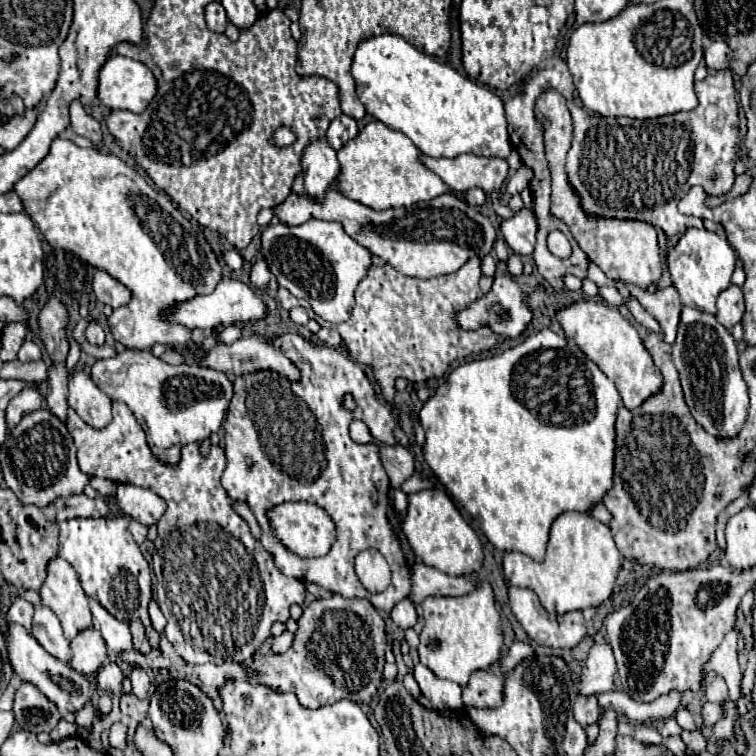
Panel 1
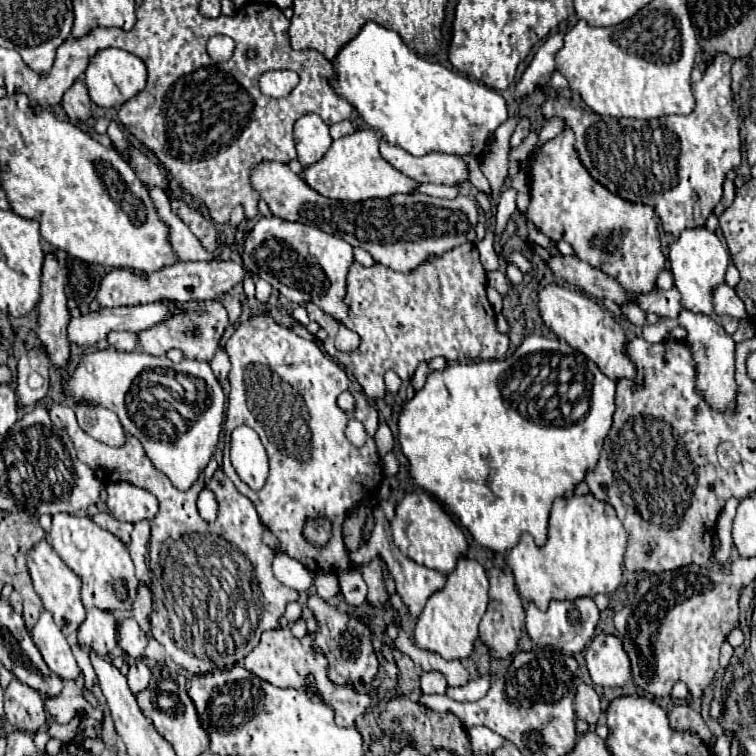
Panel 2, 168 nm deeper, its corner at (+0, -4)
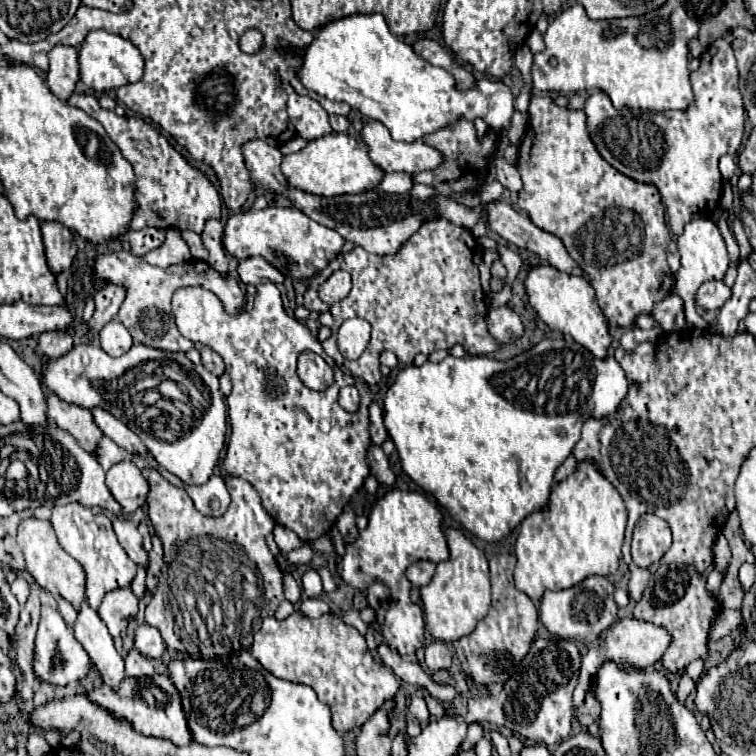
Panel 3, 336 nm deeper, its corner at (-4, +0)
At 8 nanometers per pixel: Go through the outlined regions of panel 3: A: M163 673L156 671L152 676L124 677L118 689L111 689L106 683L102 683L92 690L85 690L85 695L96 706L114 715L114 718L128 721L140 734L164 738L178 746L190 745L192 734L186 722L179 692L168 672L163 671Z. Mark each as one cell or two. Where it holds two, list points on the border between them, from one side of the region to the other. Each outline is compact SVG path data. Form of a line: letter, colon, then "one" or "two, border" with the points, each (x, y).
A: one

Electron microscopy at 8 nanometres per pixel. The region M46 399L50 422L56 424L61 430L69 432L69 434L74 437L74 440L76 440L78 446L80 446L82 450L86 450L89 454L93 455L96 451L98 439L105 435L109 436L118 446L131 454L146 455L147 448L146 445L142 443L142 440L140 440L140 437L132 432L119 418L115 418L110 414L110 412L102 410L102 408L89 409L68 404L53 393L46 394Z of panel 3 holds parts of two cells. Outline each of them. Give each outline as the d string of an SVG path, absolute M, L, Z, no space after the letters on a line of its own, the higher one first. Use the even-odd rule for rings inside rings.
M53 393L46 394L46 399L50 422L69 432L82 450L93 455L103 432L98 428L91 409L68 404Z
M102 408L91 409L91 412L103 435L109 436L118 446L131 454L146 455L146 445L119 418L115 418L110 412L102 410Z

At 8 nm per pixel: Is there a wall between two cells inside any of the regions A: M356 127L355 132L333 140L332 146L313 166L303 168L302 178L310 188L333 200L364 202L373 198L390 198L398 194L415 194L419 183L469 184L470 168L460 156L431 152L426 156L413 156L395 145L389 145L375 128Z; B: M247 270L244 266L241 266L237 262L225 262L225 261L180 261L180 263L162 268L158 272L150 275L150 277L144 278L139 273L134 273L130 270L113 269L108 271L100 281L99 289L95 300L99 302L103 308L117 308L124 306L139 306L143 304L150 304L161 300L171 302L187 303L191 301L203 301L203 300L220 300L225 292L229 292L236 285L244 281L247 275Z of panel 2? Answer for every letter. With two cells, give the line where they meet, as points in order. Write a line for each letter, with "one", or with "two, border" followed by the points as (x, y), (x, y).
A: two, border (382, 138), (378, 145), (379, 153), (396, 169), (419, 182)
B: one

